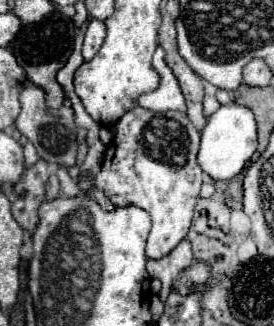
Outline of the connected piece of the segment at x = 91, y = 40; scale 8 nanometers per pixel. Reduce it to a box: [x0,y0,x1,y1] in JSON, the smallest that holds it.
[83,20,105,62]

